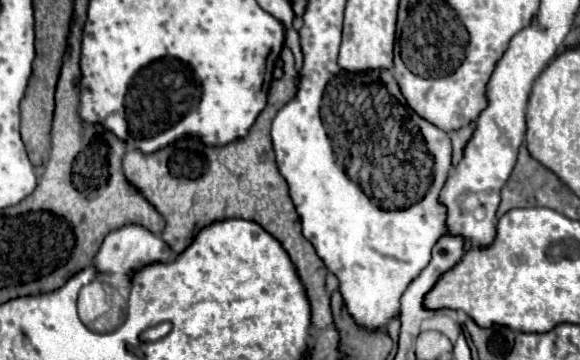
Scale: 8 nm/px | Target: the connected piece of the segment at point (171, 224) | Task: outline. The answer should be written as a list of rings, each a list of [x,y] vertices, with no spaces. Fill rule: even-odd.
[[[288,46],[282,50],[282,60],[284,74],[282,78],[272,80],[268,90],[268,104],[246,136],[226,146],[206,146],[196,136],[184,136],[172,146],[160,148],[152,154],[130,150],[124,156],[124,174],[164,216],[166,228],[162,238],[176,254],[192,244],[194,236],[198,234],[196,224],[206,226],[224,218],[244,218],[258,222],[266,232],[278,238],[290,254],[312,304],[314,328],[326,328],[332,324],[330,292],[326,290],[326,266],[316,254],[314,246],[302,236],[300,216],[288,196],[288,184],[278,172],[270,140],[270,124],[276,112],[288,100],[292,100],[298,88],[298,72],[294,68],[294,56]]]

